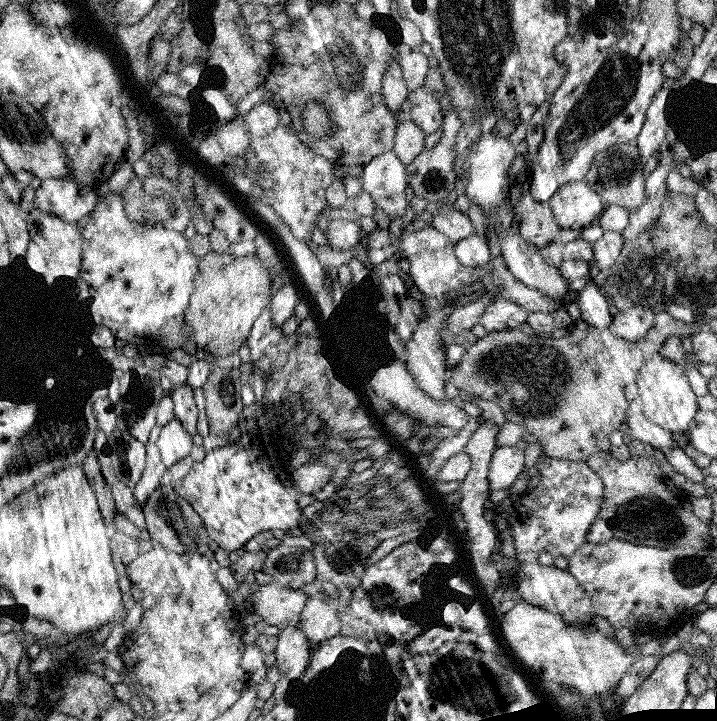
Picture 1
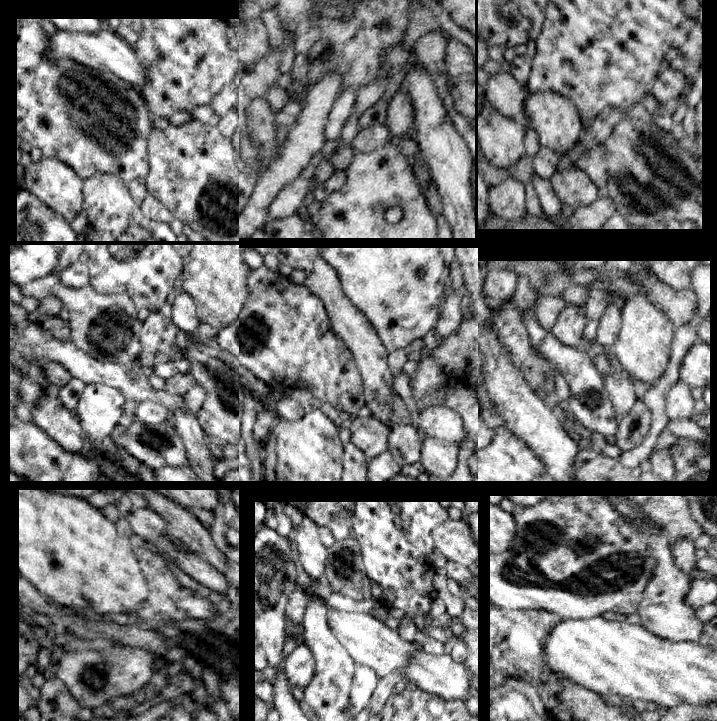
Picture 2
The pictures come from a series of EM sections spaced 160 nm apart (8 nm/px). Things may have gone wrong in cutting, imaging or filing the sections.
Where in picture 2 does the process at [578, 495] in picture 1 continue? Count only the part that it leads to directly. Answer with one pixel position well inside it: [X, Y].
[501, 472]

